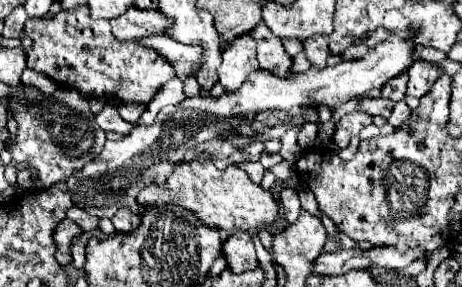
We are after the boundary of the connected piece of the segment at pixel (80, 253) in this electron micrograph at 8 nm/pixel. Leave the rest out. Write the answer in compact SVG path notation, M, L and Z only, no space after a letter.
M94 231L94 233L82 233L82 237L76 237L74 239L72 259L74 259L76 269L82 269L84 267L84 261L86 261L86 245L88 245L90 237L96 237L96 235L98 235L98 231Z

